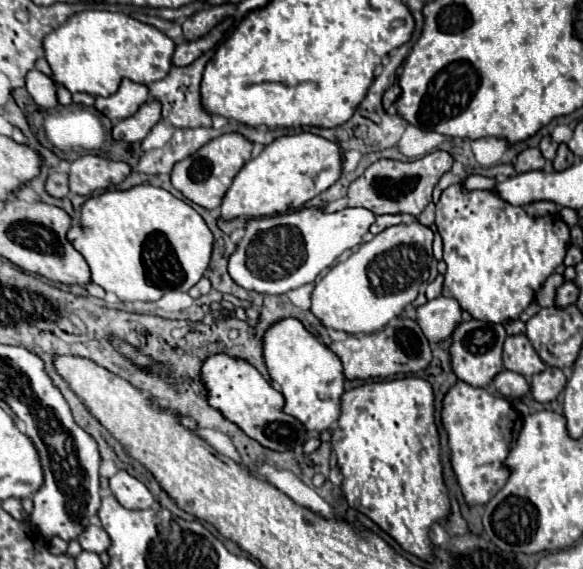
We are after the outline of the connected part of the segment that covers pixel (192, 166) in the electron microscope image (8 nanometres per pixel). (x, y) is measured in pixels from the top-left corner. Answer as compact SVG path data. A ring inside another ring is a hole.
M222 134L216 140L212 140L210 144L202 146L194 156L188 156L186 160L178 162L172 168L172 174L170 174L172 186L178 192L182 192L182 196L192 200L194 204L198 204L206 210L214 210L220 206L234 176L250 160L250 152L252 152L252 144L242 134Z

